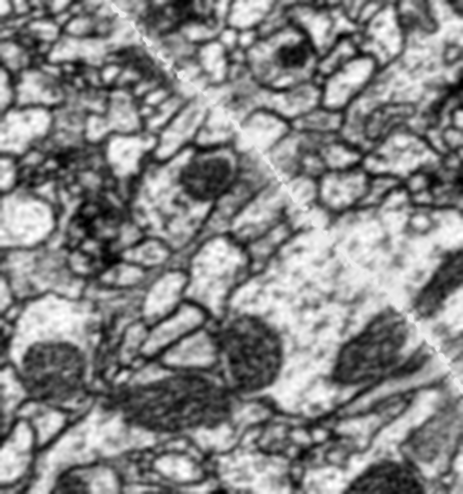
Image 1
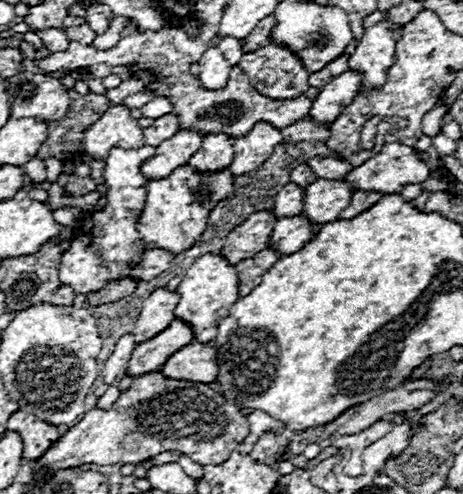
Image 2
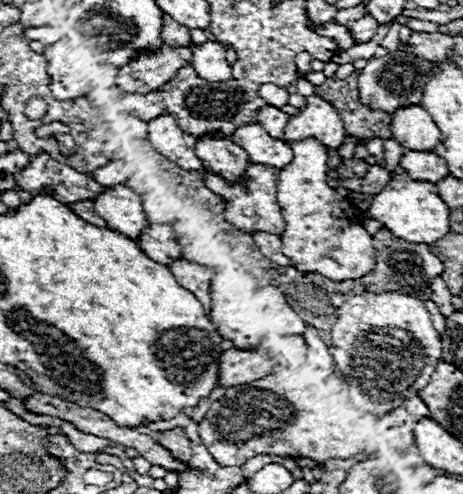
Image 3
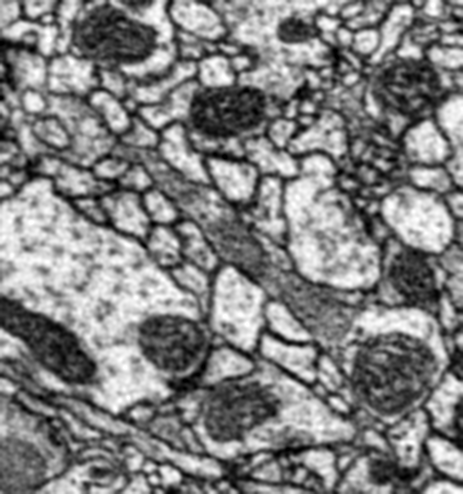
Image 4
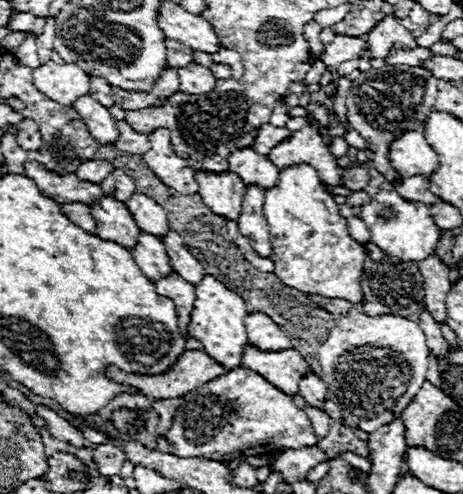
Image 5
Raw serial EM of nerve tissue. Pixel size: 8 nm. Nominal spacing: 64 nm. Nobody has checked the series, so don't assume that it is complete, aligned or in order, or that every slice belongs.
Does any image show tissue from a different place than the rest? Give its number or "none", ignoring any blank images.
none

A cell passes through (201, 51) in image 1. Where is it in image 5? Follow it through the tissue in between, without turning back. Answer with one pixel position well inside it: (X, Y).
(196, 79)

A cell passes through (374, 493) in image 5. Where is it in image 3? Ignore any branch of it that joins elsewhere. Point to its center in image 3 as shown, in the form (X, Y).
(397, 427)

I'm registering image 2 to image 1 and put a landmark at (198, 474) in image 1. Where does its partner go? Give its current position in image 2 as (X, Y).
(187, 485)

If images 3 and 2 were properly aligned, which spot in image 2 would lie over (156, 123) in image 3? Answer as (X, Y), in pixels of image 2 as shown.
(269, 134)

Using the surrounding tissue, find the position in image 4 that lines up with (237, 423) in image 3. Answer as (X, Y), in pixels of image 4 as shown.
(232, 416)

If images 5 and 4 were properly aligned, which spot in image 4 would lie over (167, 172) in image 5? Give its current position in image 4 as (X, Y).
(187, 169)

